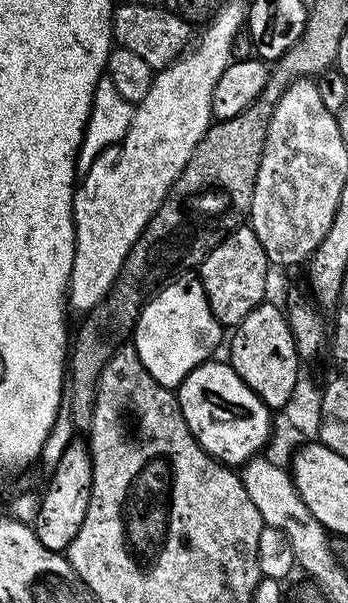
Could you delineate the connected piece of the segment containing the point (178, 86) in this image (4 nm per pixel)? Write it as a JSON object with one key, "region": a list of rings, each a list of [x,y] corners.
{"region":[[[218,16],[206,28],[202,36],[202,45],[193,52],[187,51],[178,57],[173,64],[166,65],[155,75],[148,94],[134,109],[134,117],[126,137],[120,141],[122,153],[118,156],[118,169],[107,180],[86,180],[76,192],[74,210],[74,265],[70,271],[68,300],[78,308],[94,308],[105,301],[118,271],[123,271],[126,258],[130,254],[139,236],[146,230],[154,213],[158,211],[170,187],[178,181],[180,174],[188,166],[192,154],[199,142],[206,137],[212,126],[212,90],[216,90],[216,82],[220,74],[230,64],[230,45],[235,43],[238,24],[234,20],[225,20]]]}

